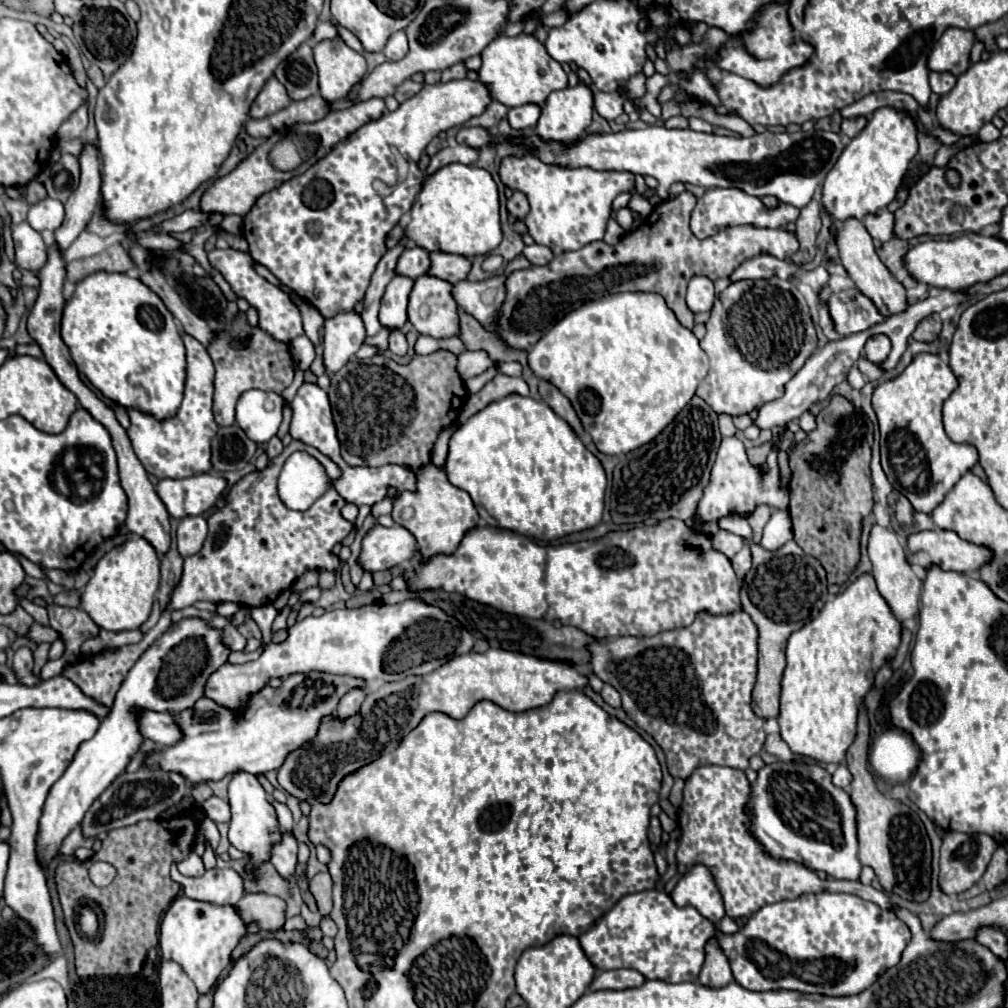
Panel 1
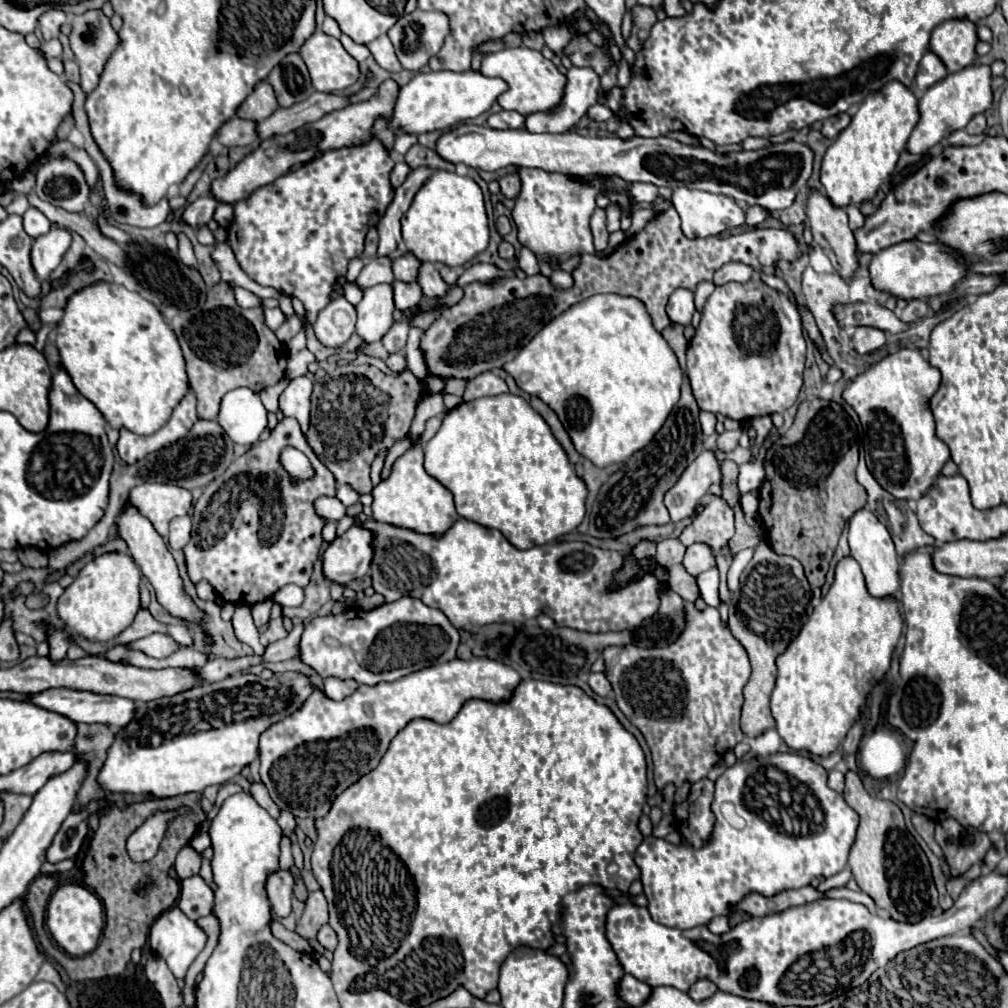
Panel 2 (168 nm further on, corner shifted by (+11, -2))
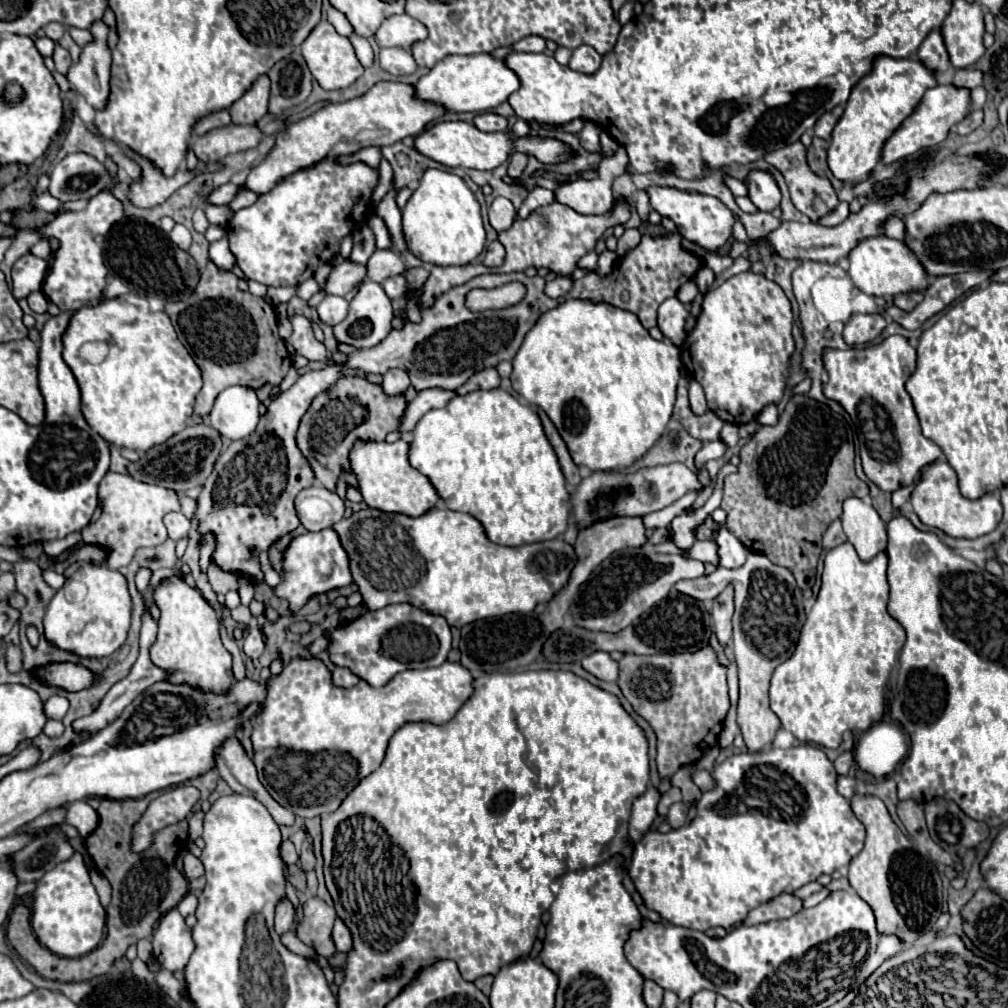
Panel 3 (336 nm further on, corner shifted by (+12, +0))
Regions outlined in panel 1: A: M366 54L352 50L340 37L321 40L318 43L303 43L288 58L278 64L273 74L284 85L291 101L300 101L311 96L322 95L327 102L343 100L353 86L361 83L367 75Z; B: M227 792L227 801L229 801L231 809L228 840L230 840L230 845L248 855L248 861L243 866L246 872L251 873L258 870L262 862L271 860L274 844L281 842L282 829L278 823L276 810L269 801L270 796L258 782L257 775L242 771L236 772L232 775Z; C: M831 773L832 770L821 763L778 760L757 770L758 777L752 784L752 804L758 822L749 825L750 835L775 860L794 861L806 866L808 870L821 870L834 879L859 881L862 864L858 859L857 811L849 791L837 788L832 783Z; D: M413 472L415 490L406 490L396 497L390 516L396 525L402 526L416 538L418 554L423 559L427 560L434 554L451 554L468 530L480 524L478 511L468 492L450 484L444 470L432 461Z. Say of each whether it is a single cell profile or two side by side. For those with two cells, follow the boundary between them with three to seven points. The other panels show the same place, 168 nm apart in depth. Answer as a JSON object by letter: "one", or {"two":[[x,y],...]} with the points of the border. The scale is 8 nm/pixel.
{"A":{"two":[[312,44],[312,57],[318,76],[319,94]]},"B":"one","C":"one","D":"one"}

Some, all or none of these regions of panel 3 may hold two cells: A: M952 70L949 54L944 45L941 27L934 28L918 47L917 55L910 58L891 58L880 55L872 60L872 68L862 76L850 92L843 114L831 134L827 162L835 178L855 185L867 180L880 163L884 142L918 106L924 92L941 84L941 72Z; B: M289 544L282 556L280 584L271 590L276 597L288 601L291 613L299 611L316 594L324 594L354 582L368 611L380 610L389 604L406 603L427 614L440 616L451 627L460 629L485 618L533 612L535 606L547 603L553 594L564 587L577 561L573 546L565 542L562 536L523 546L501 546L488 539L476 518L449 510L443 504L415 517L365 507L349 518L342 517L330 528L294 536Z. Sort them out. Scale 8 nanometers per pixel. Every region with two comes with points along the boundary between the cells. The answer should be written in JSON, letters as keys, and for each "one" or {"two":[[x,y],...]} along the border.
{"A":{"two":[[915,56],[927,66],[938,76]]},"B":{"two":[[332,527],[341,547],[347,554],[350,579],[352,581]]}}

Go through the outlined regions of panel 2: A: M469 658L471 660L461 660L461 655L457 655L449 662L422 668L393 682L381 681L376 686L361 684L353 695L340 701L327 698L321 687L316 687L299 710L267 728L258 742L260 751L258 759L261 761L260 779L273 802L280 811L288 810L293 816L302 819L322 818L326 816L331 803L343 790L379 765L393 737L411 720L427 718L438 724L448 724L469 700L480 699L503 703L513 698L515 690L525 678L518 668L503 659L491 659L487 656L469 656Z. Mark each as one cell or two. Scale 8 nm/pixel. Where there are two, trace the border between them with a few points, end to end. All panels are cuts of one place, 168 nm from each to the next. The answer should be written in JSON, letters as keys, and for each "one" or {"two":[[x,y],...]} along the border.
{"A":"one"}

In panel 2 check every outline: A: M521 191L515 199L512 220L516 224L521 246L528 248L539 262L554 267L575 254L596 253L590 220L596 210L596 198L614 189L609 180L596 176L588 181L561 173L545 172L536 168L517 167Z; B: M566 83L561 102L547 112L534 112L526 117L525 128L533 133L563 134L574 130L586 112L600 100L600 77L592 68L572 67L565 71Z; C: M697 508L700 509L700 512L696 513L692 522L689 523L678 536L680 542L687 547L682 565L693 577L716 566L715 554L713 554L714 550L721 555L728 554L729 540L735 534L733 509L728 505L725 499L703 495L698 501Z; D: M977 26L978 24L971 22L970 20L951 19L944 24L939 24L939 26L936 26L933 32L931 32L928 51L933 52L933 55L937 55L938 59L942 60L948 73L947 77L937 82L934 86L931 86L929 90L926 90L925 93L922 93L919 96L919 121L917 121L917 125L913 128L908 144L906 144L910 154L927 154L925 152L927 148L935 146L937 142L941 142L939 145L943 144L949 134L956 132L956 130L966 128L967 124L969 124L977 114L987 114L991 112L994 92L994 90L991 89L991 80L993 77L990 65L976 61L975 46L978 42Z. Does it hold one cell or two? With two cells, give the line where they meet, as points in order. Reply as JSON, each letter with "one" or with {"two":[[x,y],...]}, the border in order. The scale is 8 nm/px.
{"A":"one","B":"one","C":{"two":[[687,547],[695,542],[705,542],[713,551]]},"D":{"two":[[975,61],[959,71],[948,73]]}}

